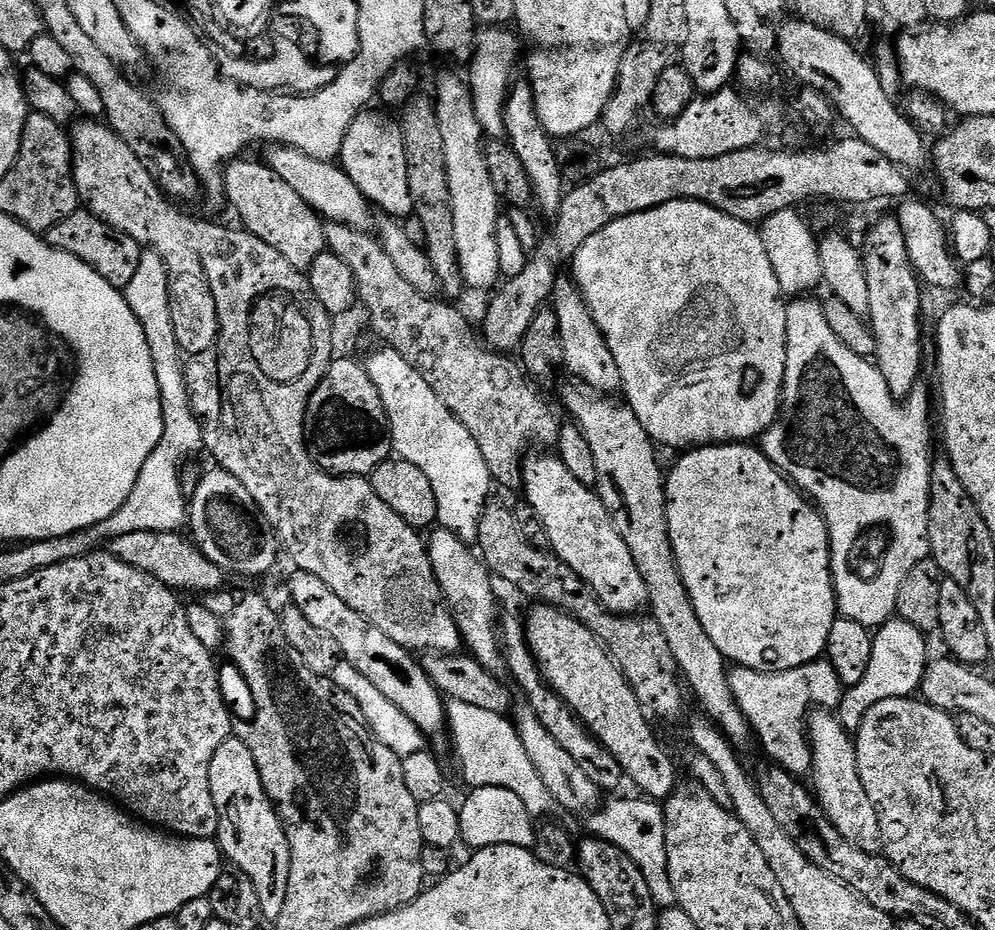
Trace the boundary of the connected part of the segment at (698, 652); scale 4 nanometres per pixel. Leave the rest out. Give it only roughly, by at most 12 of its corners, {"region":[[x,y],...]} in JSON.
{"region":[[627,403],[564,404],[594,491],[648,587],[683,683],[737,750],[754,737],[698,622],[668,529],[666,472]]}

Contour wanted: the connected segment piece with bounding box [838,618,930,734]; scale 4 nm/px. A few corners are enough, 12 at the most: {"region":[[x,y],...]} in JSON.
{"region":[[899,618],[873,635],[870,667],[838,719],[859,732],[878,702],[919,689],[925,633]]}

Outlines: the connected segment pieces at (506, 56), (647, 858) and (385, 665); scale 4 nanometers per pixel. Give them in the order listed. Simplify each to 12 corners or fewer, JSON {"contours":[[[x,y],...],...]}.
{"contours":[[[481,27],[466,79],[480,128],[500,138],[512,71],[515,31]],[[622,798],[588,817],[595,839],[642,870],[659,909],[677,905],[663,807]],[[299,570],[291,603],[425,737],[446,700],[423,663]]]}

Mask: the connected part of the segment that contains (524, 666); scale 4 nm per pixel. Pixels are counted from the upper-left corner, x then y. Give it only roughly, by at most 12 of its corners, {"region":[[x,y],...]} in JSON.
{"region":[[503,621],[502,651],[538,722],[602,790],[619,762],[548,687],[521,621]]}

